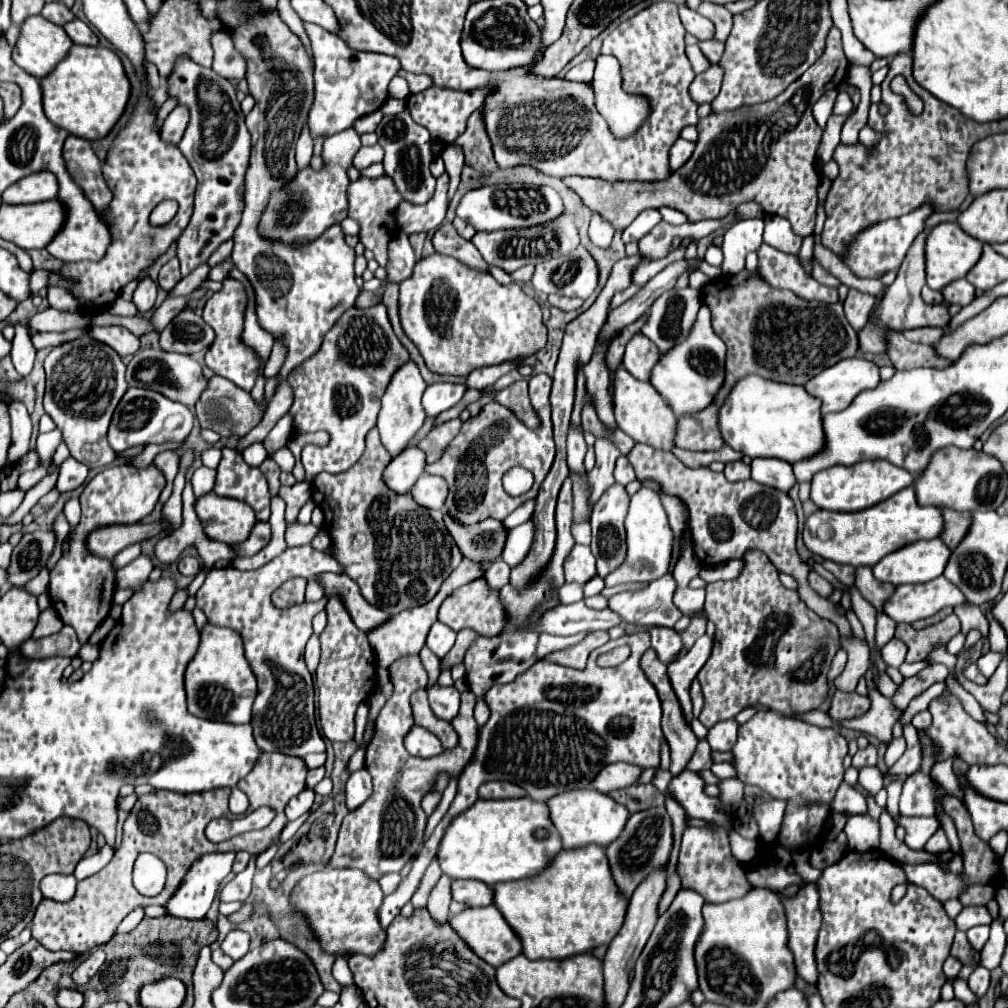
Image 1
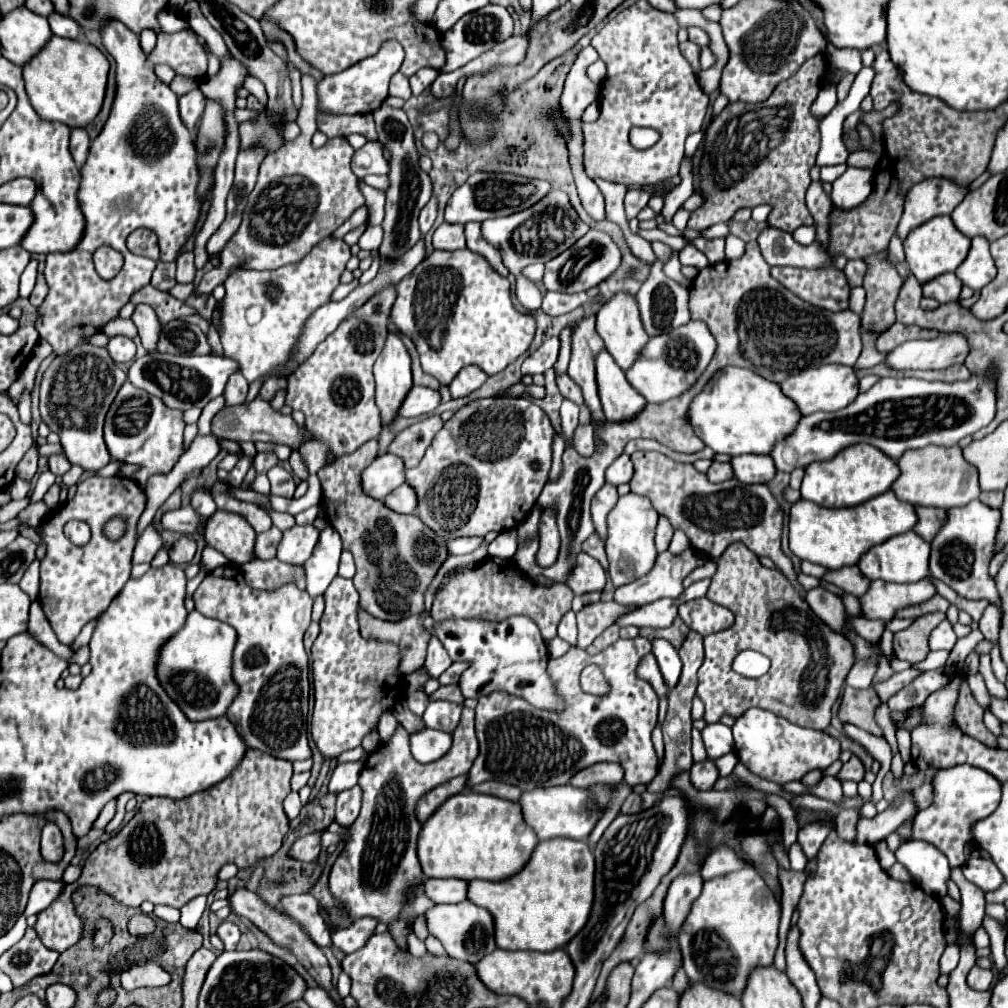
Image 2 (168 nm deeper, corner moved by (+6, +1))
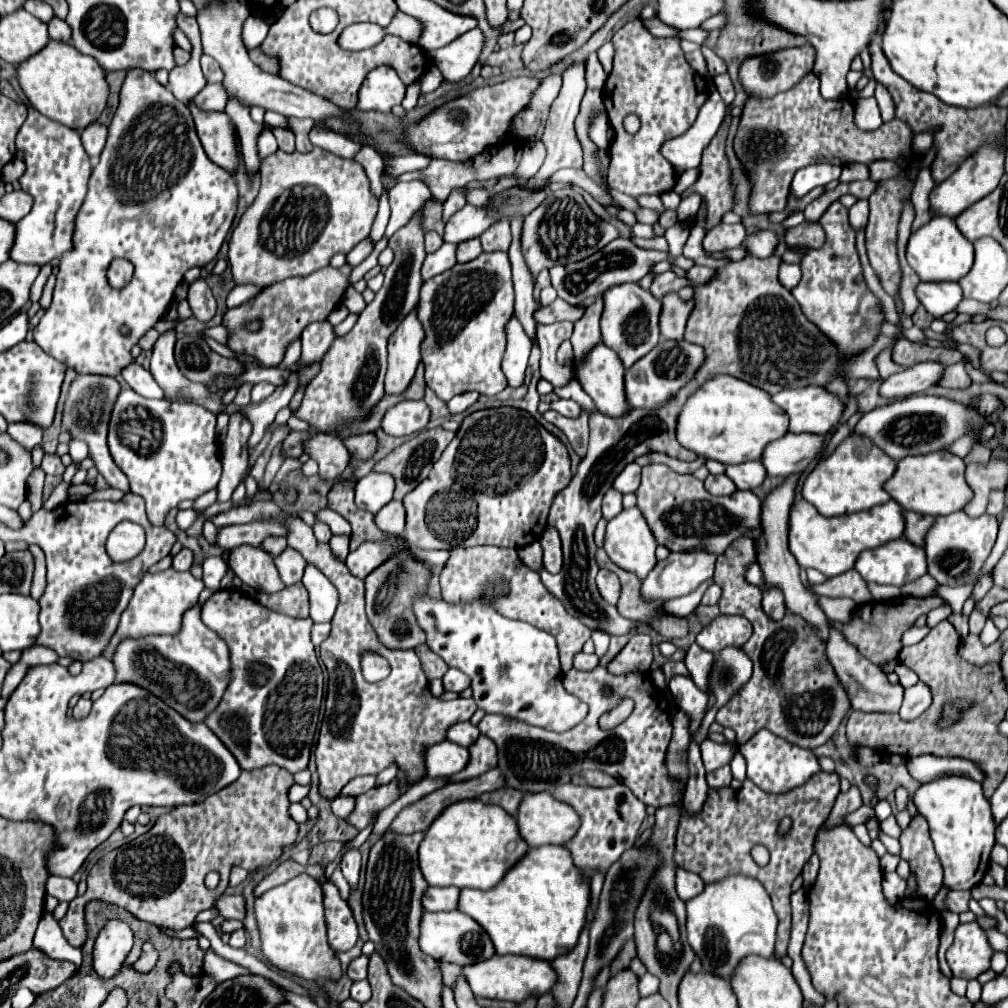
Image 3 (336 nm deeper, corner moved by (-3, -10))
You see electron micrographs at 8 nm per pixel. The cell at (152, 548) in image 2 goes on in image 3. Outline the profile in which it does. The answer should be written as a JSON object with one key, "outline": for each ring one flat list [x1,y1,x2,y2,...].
{"outline":[[130,387,120,393,110,419,108,447,114,463,128,477,130,489,144,497,152,525,164,525,170,509,186,499,198,499,218,485,222,463,214,427,216,415,200,405,144,399]]}

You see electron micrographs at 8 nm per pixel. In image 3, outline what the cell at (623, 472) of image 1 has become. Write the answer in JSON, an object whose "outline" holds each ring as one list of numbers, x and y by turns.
{"outline":[[628,463,614,481,614,489,618,489,620,493,634,493,638,485,640,485,640,465,638,463]]}

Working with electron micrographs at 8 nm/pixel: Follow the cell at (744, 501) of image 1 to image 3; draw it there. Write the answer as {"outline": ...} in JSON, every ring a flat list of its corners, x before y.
{"outline":[[650,463,642,467,642,483,636,491,638,509,644,511,648,525,654,531,654,537,660,545,666,545,670,551,712,551,714,555,722,555,726,547,738,537,750,537,758,541,762,535,762,501,752,491,734,491,728,497,714,497,706,491,704,483,694,475,680,475,670,471,664,465]]}

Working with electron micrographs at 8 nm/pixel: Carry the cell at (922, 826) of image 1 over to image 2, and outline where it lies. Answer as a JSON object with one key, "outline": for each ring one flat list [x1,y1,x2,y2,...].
{"outline":[[961,764,955,768,937,770,933,776,933,804,915,816,913,840,933,844,949,860,951,868,965,864,965,846,973,842,971,826,987,818,1001,800,1001,784,981,768]]}

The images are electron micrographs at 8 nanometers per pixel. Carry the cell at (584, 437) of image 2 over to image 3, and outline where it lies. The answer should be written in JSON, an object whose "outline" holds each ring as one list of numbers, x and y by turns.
{"outline":[[548,409,544,413,544,417,566,433,566,437,570,439,570,445,574,447,574,451,578,453,578,457,586,455,588,437,590,437,590,431,588,431,588,413,586,411,582,411,582,415,578,419,568,419,568,417,560,415,558,411]]}

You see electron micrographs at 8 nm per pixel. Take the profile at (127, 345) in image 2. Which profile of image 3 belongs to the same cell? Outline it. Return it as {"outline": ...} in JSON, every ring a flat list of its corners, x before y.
{"outline":[[130,363,128,367,124,367,124,371,120,373,124,377,124,381,140,395,144,395,146,399,162,399,164,391,160,389,160,385,154,381,152,373,148,369,144,369,138,363]]}

